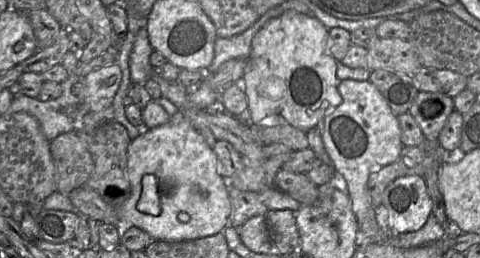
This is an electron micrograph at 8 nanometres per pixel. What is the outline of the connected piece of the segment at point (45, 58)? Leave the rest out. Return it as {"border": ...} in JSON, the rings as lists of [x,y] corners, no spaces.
{"border":[[[63,28],[51,46],[37,50],[35,54],[20,63],[23,72],[43,73],[61,63],[69,50],[69,33],[69,30]]]}

